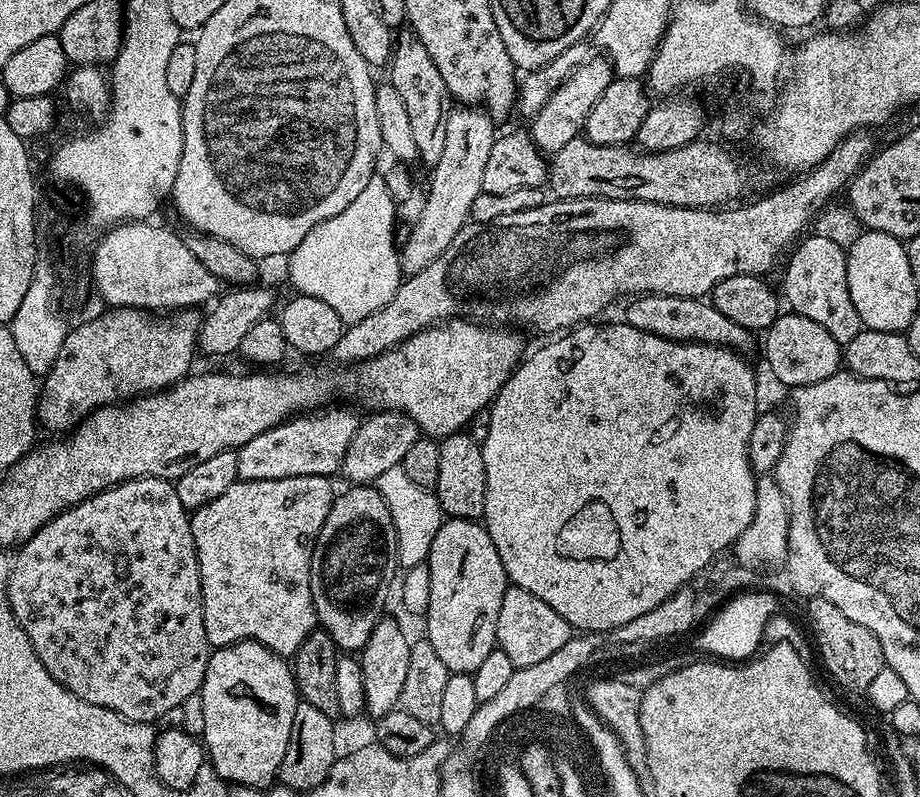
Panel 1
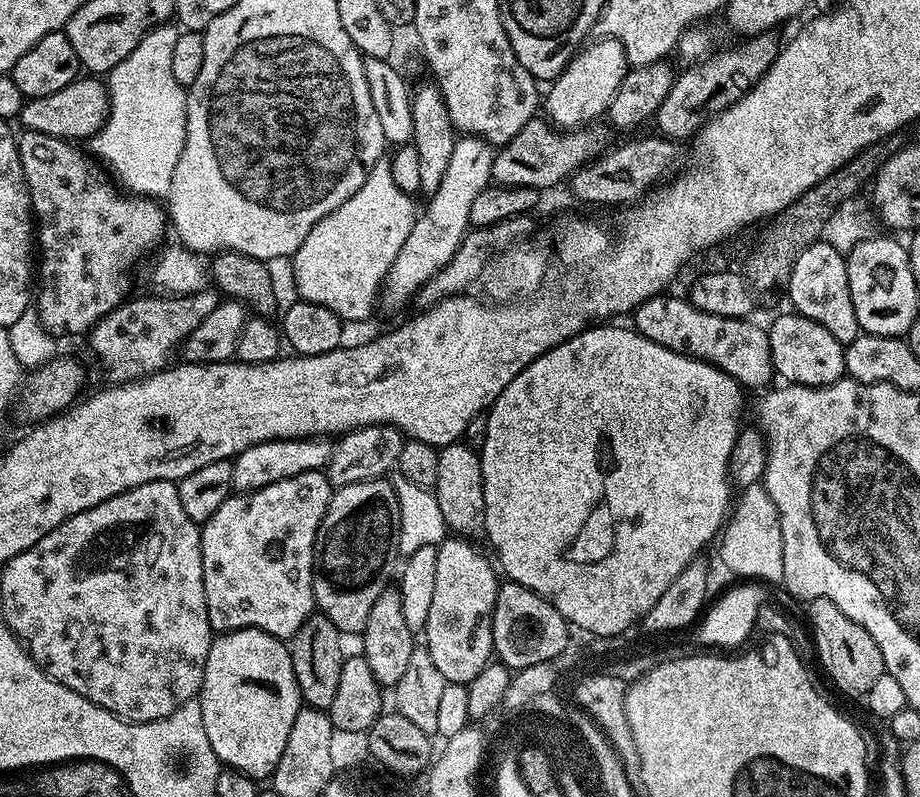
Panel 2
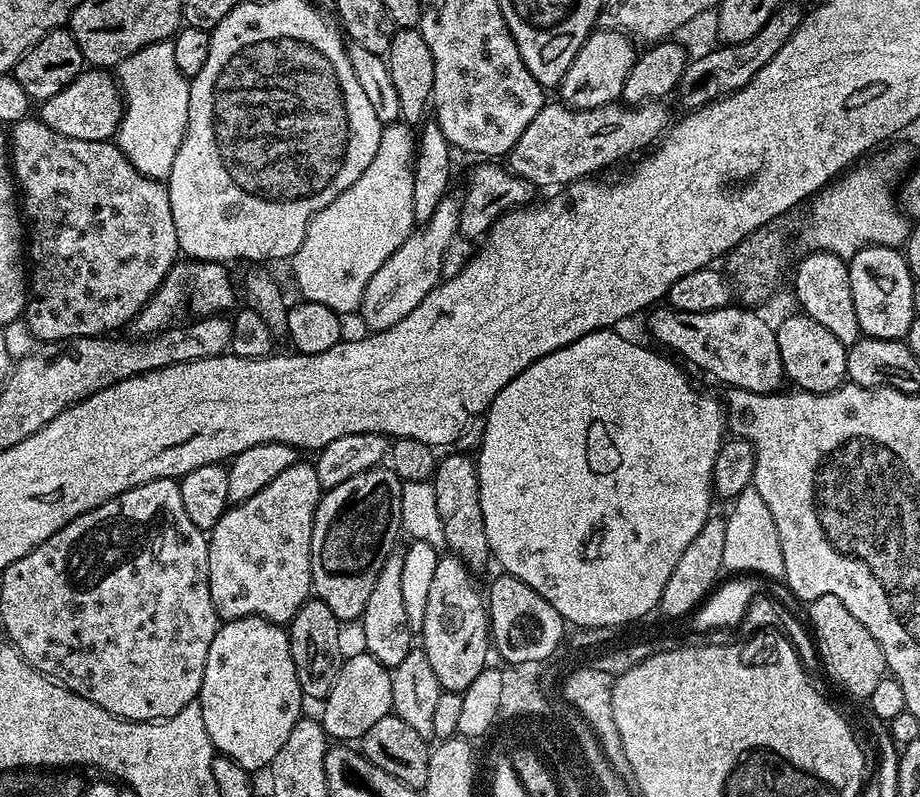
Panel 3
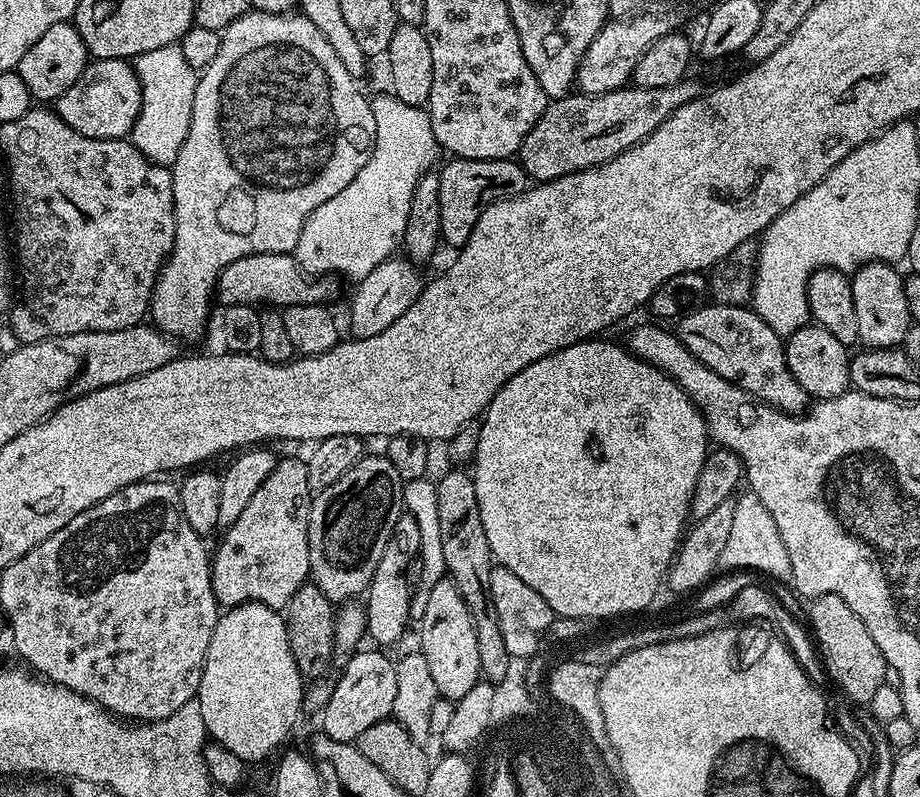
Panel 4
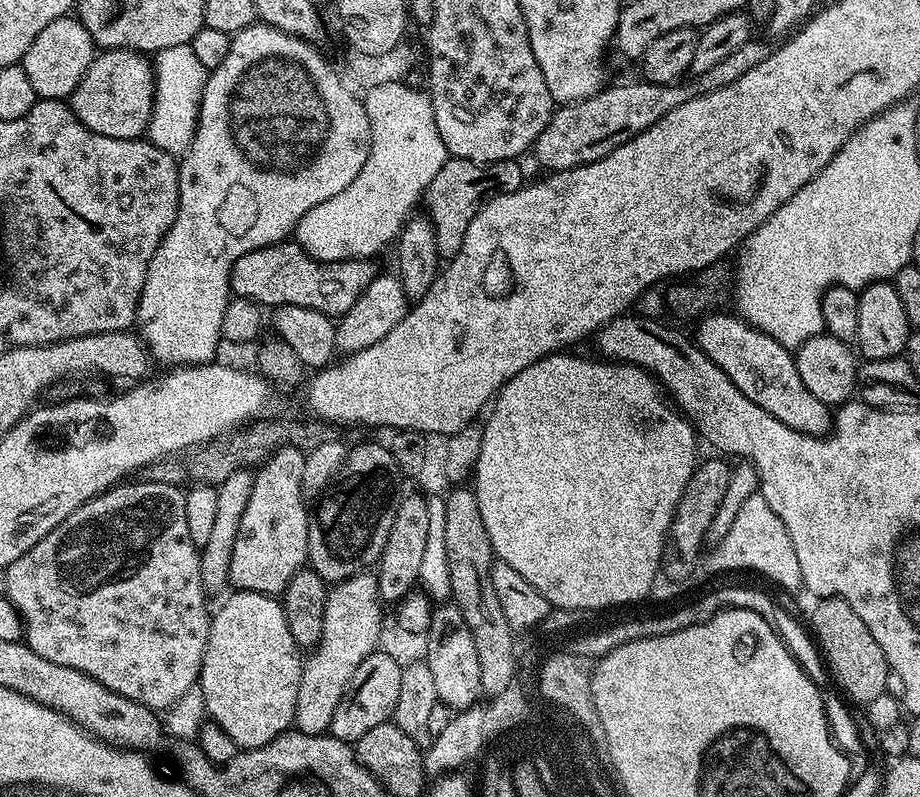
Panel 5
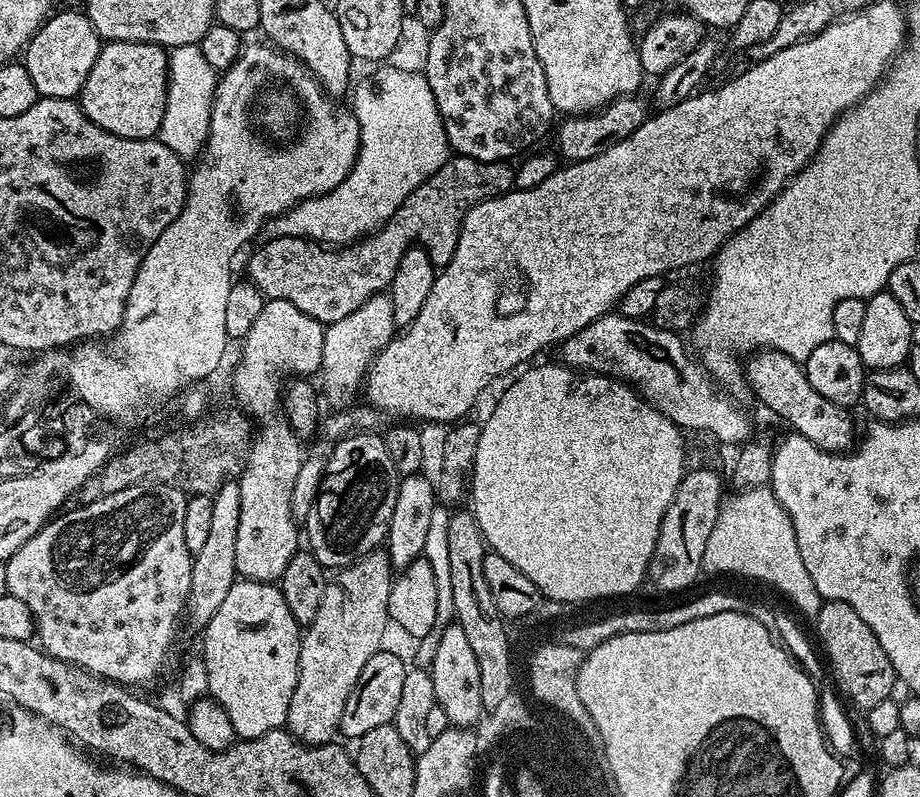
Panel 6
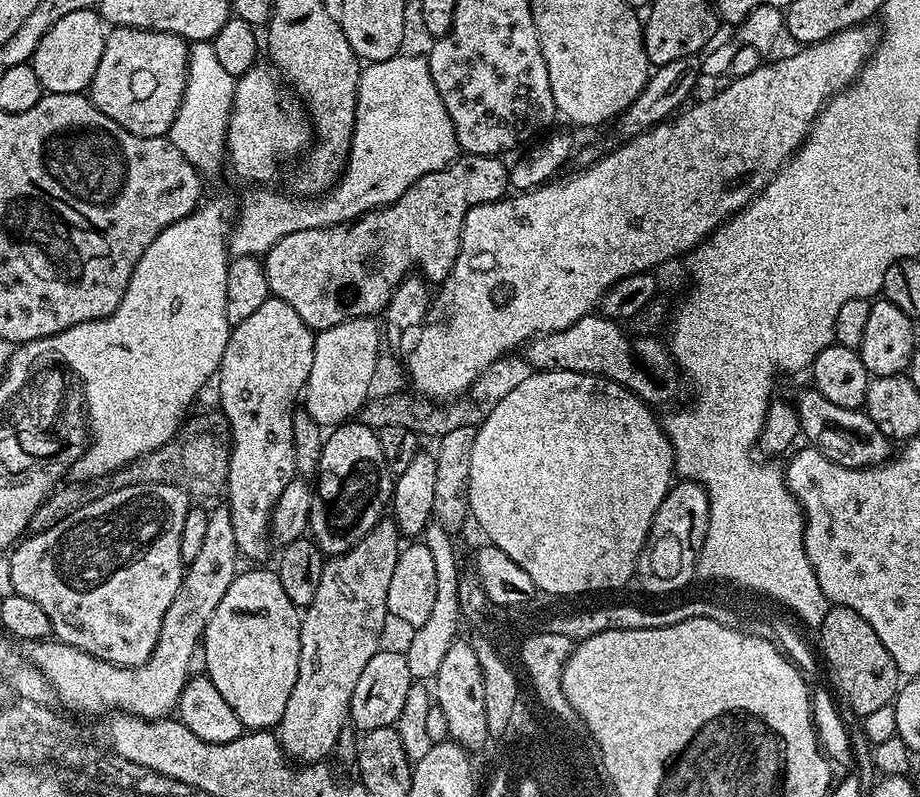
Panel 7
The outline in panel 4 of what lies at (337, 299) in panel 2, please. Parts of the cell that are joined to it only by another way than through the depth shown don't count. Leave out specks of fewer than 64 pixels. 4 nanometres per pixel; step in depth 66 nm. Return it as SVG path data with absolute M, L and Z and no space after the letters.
M393 94L376 97L373 95L370 103L374 110L376 141L366 166L362 166L362 170L358 170L358 174L354 174L354 182L350 182L350 186L346 186L346 190L338 190L338 194L334 194L334 198L322 202L322 206L318 206L315 215L306 218L306 222L302 226L302 234L296 243L294 253L296 260L302 266L312 264L310 272L316 278L336 274L332 272L341 272L342 275L349 276L352 282L358 282L366 274L370 274L370 270L374 270L374 266L389 259L395 253L392 251L396 247L397 249L401 247L415 187L418 186L419 180L424 175L431 173L434 168L432 163L436 160L438 145L427 111L418 105L407 105Z

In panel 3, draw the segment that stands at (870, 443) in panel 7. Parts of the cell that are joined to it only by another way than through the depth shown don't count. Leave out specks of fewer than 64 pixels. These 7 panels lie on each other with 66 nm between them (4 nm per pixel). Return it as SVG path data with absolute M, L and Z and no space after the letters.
M656 306L647 316L648 328L657 340L655 343L665 344L660 346L669 353L677 352L672 354L681 361L689 360L694 367L709 372L728 388L770 394L781 391L783 384L780 383L785 383L786 377L782 358L778 354L776 329L771 323L768 325L758 313L743 306L729 306L702 314L676 312L667 306Z

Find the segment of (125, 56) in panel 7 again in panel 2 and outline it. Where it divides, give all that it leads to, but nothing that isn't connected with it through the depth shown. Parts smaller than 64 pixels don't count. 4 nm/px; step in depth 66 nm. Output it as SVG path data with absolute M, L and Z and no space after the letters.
M88 74L70 82L70 86L54 94L46 94L42 98L25 99L18 117L18 124L21 124L19 127L26 132L50 134L54 138L62 138L69 142L84 142L99 132L108 120L109 111L110 101L105 81Z

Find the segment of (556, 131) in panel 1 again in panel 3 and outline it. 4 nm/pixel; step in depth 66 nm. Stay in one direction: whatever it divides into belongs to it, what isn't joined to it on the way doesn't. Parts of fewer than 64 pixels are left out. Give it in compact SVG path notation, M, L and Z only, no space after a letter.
M593 30L578 54L574 54L574 62L570 62L560 80L559 103L578 110L594 110L598 106L617 103L624 94L626 74L630 74L638 58L638 48L635 46L633 37L619 30Z

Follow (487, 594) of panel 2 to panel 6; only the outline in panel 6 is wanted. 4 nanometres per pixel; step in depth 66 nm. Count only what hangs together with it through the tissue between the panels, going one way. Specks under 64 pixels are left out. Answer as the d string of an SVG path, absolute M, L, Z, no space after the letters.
M451 623L439 633L434 658L430 665L432 681L434 682L434 698L442 710L446 710L449 725L457 728L472 728L476 726L486 709L482 702L482 681L478 675L478 662L474 659L474 649L462 626Z

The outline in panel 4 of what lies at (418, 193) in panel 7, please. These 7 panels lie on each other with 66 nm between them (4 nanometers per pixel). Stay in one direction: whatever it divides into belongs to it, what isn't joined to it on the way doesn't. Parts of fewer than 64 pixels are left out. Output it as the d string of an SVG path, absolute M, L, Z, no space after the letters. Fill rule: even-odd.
M449 159L444 169L439 169L441 184L441 237L443 243L449 244L452 250L463 248L470 238L474 226L482 218L486 206L493 200L506 196L522 194L530 186L528 171L515 159L506 160L461 160ZM273 250L271 252L255 252L249 256L238 258L230 262L220 271L220 277L216 279L216 290L214 293L217 301L221 300L224 308L229 308L235 304L250 304L261 306L260 304L272 304L268 306L279 306L281 309L289 308L291 304L323 304L327 305L328 300L332 300L339 294L340 288L332 278L313 278L295 258L295 255Z

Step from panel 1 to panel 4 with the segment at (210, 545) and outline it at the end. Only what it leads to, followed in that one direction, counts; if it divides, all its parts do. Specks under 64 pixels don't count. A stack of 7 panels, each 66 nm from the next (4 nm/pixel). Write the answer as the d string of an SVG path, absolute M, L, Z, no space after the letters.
M293 454L285 458L277 459L274 470L270 474L270 478L266 478L266 482L262 482L262 486L258 486L258 490L254 494L254 498L250 498L250 503L246 506L246 510L242 510L242 518L238 518L238 522L226 529L223 533L224 541L220 544L220 549L215 549L214 555L211 557L212 562L212 589L216 595L217 601L224 606L235 606L237 604L258 603L265 604L277 610L287 609L290 598L294 598L296 591L303 586L309 579L310 573L310 550L308 549L308 519L310 518L310 510L314 506L314 489L308 484L308 465L299 455Z

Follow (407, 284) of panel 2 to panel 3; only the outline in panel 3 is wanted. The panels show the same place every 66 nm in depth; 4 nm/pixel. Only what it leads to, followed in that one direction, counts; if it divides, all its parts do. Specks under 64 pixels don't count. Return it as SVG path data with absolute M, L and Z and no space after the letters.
M444 199L438 210L434 211L434 216L427 224L417 227L412 235L378 266L378 271L374 273L374 278L364 291L364 297L358 309L358 316L364 319L365 329L368 332L381 332L394 322L402 322L430 290L434 290L442 279L440 271L444 268L444 255L448 252L448 247L452 244L452 239L460 232L460 205L459 199Z

